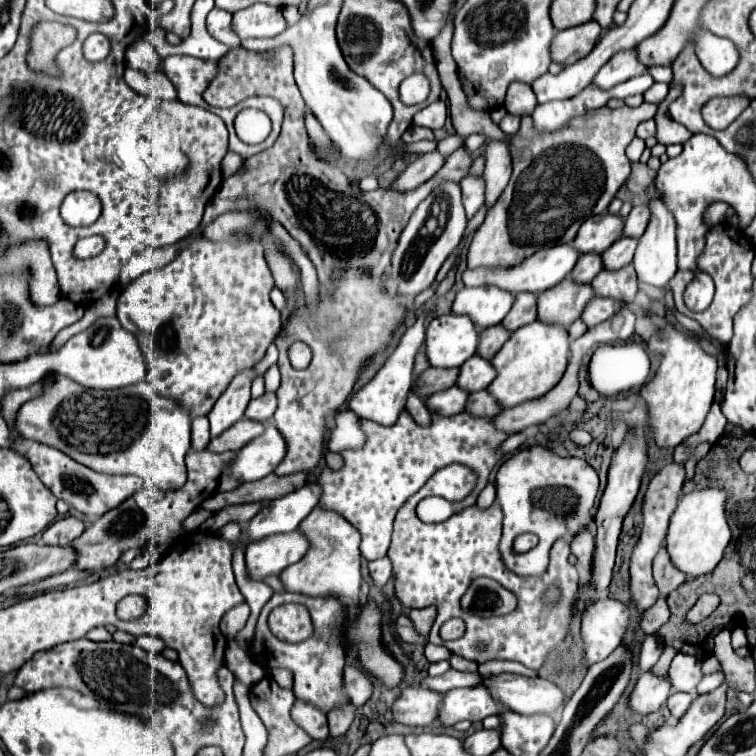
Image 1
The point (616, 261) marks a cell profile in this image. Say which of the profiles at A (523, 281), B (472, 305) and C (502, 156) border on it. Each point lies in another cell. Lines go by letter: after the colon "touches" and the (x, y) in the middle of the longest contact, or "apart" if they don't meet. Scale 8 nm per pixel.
A: apart
B: apart
C: apart

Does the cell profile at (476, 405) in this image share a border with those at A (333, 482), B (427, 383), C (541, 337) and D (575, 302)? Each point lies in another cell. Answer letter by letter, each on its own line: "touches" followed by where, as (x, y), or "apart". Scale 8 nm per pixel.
A: touches (478, 416)
B: apart
C: touches (495, 398)
D: apart

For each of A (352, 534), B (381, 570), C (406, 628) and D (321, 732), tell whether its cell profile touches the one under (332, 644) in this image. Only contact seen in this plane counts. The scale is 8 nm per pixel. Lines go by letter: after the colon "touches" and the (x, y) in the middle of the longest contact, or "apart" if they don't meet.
A: touches (318, 596)
B: apart
C: apart
D: touches (312, 704)

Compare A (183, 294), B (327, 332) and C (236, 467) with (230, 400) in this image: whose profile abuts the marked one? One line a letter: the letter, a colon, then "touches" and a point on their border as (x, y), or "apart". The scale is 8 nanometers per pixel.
A: touches (238, 374)
B: touches (278, 351)
C: apart

